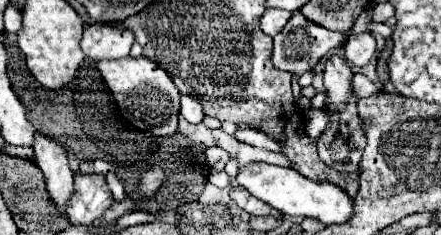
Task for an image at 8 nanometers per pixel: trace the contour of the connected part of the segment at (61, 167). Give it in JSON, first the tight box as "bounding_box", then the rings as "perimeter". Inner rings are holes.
{"bounding_box":[33,133,73,211],"perimeter":[[[43,133],[33,135],[33,151],[37,157],[37,165],[47,179],[49,197],[59,205],[59,211],[65,211],[67,197],[71,197],[73,189],[73,173],[67,165],[67,149]]]}

